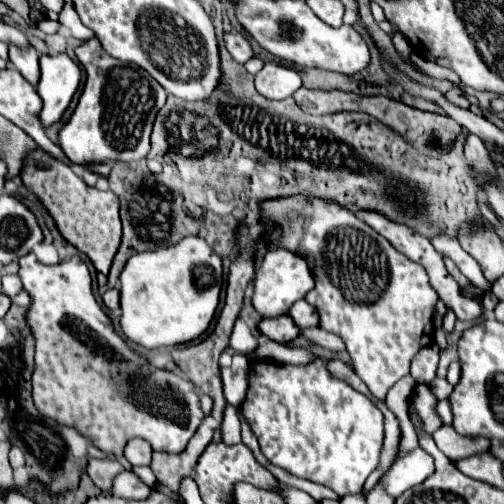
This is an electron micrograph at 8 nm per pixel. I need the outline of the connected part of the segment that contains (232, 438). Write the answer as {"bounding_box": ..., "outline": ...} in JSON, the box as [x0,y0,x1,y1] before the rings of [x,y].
{"bounding_box":[222,406,240,444],"outline":[[[226,406],[224,410],[224,422],[222,422],[222,436],[226,444],[238,444],[240,442],[240,420],[234,406]]]}

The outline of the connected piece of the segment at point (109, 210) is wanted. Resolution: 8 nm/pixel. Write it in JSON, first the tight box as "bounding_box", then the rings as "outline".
{"bounding_box":[20,146,122,286],"outline":[[[36,146],[24,158],[20,178],[22,178],[22,184],[32,194],[38,196],[38,200],[44,204],[48,214],[54,218],[56,228],[64,236],[64,240],[76,246],[80,252],[84,252],[92,260],[94,268],[98,270],[98,286],[104,286],[112,258],[116,256],[122,240],[120,200],[116,200],[116,194],[110,190],[102,192],[86,186],[84,180],[78,178],[70,166],[50,156],[48,152],[44,152],[40,146]]]}

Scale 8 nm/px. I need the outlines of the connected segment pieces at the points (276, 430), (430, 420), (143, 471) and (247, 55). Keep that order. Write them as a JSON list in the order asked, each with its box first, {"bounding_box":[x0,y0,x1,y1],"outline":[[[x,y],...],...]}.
[{"bounding_box":[242,360,384,496],"outline":[[[268,360],[250,362],[248,392],[242,402],[242,412],[254,430],[262,454],[268,462],[306,478],[316,484],[332,488],[338,496],[358,494],[366,478],[378,468],[384,442],[384,414],[360,392],[350,388],[344,380],[332,378],[324,368],[324,362],[316,360],[308,366],[274,364]]]},{"bounding_box":[410,384,442,434],"outline":[[[418,384],[414,388],[414,394],[410,396],[410,400],[412,400],[414,408],[418,410],[420,418],[424,420],[424,428],[426,428],[428,434],[432,434],[436,428],[442,426],[440,420],[438,420],[438,416],[436,416],[436,412],[434,412],[436,398],[430,394],[430,390],[426,388],[426,384]]]},{"bounding_box":[132,466,156,488],"outline":[[[140,466],[140,468],[132,468],[132,472],[144,482],[144,484],[148,484],[150,488],[156,484],[156,476],[154,476],[154,472],[148,468],[148,466]]]},{"bounding_box":[224,32,252,64],"outline":[[[230,32],[230,34],[224,34],[224,44],[226,44],[226,50],[230,52],[230,56],[244,64],[246,60],[252,58],[252,48],[248,44],[248,40],[242,36],[242,34],[236,34],[236,32]]]}]

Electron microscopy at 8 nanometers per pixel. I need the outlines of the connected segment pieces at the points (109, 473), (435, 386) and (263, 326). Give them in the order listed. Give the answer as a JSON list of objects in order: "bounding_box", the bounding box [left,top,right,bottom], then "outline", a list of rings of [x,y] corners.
[{"bounding_box":[86,458,124,492],"outline":[[[90,458],[88,460],[88,466],[86,466],[86,474],[92,478],[92,482],[102,490],[102,492],[108,492],[112,488],[112,480],[118,472],[122,472],[124,468],[116,462],[116,460],[110,460],[110,458],[104,458],[104,460],[94,460]]]},{"bounding_box":[428,377,454,399],"outline":[[[436,377],[428,384],[434,396],[438,399],[444,399],[444,396],[449,396],[454,387],[446,380],[446,378]]]},{"bounding_box":[258,316,300,344],"outline":[[[280,316],[280,318],[264,318],[258,324],[258,332],[266,338],[270,338],[272,342],[278,344],[288,344],[292,342],[296,336],[300,336],[300,330],[294,326],[294,322],[290,320],[290,316]]]}]

